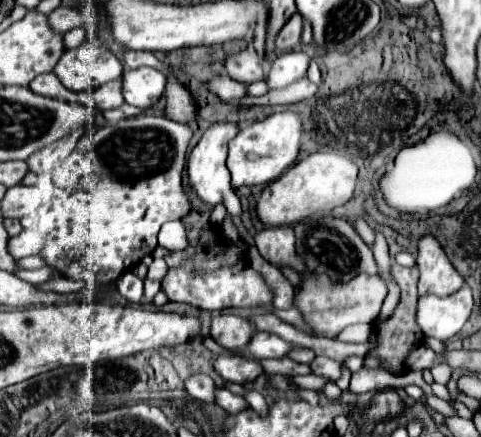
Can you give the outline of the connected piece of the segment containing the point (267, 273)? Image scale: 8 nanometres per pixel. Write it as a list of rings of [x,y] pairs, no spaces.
[[[256,246],[249,248],[248,260],[251,267],[258,271],[266,284],[273,289],[275,294],[273,306],[283,310],[293,308],[294,290],[288,279],[280,274],[281,271],[263,259]]]

